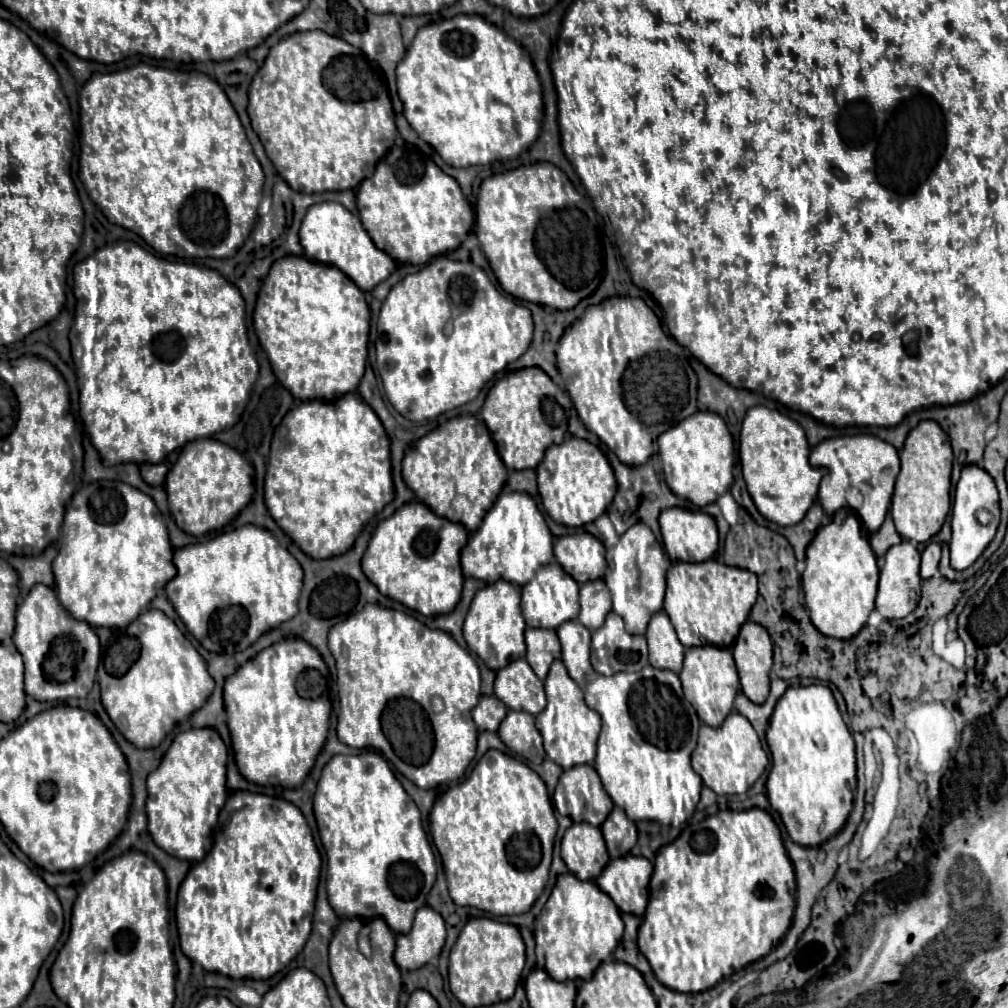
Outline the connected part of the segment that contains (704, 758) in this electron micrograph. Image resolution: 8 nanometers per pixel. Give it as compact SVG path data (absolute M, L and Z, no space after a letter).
M730 712L722 726L700 726L698 744L692 752L692 768L716 794L744 794L760 778L766 766L768 754L764 752L754 726L740 712Z

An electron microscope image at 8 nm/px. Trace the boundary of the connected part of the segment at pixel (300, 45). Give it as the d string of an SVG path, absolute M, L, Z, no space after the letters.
M322 30L290 34L270 48L248 88L248 98L252 128L292 190L314 194L356 188L372 174L378 160L397 146L384 74L372 68L360 48Z

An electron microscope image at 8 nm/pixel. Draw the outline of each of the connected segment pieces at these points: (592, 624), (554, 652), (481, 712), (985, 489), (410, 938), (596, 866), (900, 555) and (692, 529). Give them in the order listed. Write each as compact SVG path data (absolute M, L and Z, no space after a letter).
M602 580L584 582L580 586L580 616L578 616L578 620L588 630L600 628L610 610L612 610L612 598Z
M526 628L526 662L532 666L538 678L546 678L548 666L554 658L560 658L560 642L554 630Z
M482 696L478 706L472 710L472 719L480 730L496 732L508 708L496 696Z
M968 464L962 468L960 480L954 492L952 506L952 540L950 540L950 564L956 570L964 570L976 562L984 548L992 542L996 528L1000 524L1000 502L994 478L978 464Z
M426 904L416 912L412 930L396 936L394 960L398 968L416 970L430 962L430 958L440 954L444 940L446 940L444 918L432 906Z
M572 824L562 838L562 860L580 880L596 880L610 856L598 826Z
M902 540L900 544L892 546L884 556L884 562L880 568L876 610L888 620L908 616L920 600L920 582L922 582L922 578L920 578L920 552L916 550L916 546L912 542Z
M666 508L660 512L660 528L662 528L662 542L664 550L670 556L670 560L682 560L682 562L704 562L714 556L718 550L718 530L712 516L704 512L692 512L684 508Z

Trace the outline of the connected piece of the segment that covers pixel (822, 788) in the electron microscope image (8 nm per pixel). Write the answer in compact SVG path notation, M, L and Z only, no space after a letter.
M790 686L774 708L766 732L772 765L766 790L790 838L800 846L820 846L844 826L856 790L856 751L830 688Z

